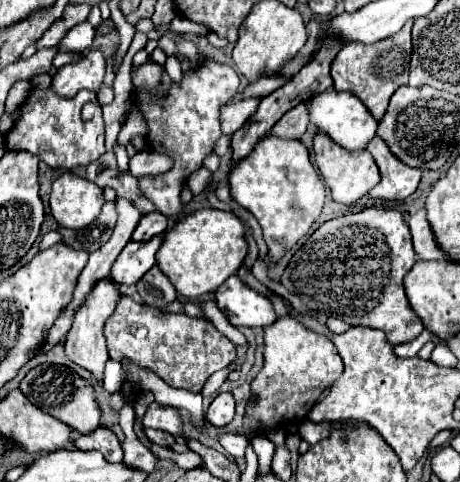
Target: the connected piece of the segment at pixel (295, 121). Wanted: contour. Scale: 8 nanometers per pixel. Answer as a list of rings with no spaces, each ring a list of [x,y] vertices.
[[[306,101],[296,105],[290,113],[286,113],[274,127],[272,127],[272,135],[276,137],[284,137],[284,139],[300,139],[308,127],[310,119],[308,119],[308,109],[306,109]]]

